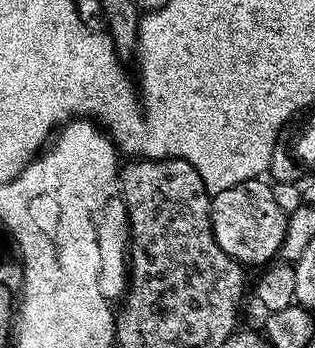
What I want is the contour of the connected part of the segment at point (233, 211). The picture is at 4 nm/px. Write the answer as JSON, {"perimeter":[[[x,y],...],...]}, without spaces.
{"perimeter":[[[255,176],[238,186],[221,188],[215,193],[212,209],[220,239],[244,260],[259,266],[265,262],[275,261],[276,255],[293,241],[296,225],[293,213],[286,212],[277,203],[273,190],[273,181],[264,176]]]}

